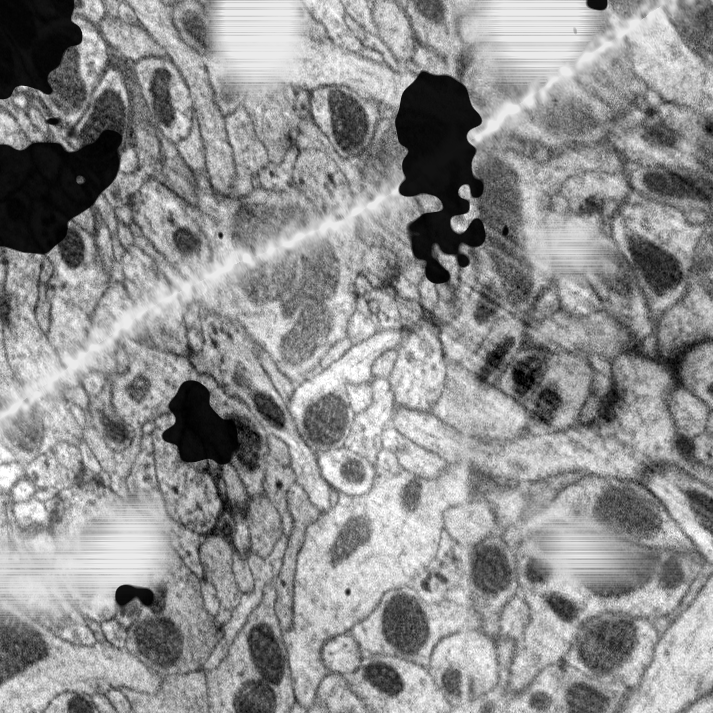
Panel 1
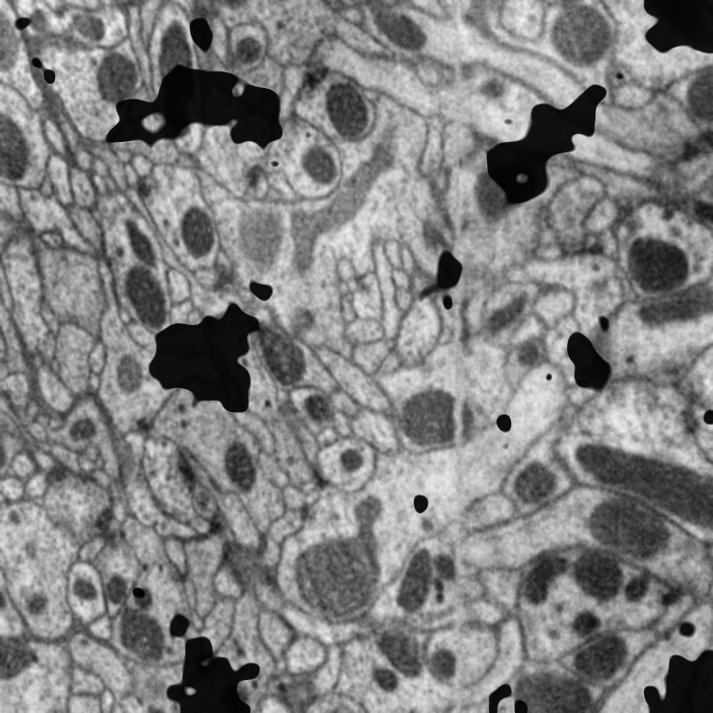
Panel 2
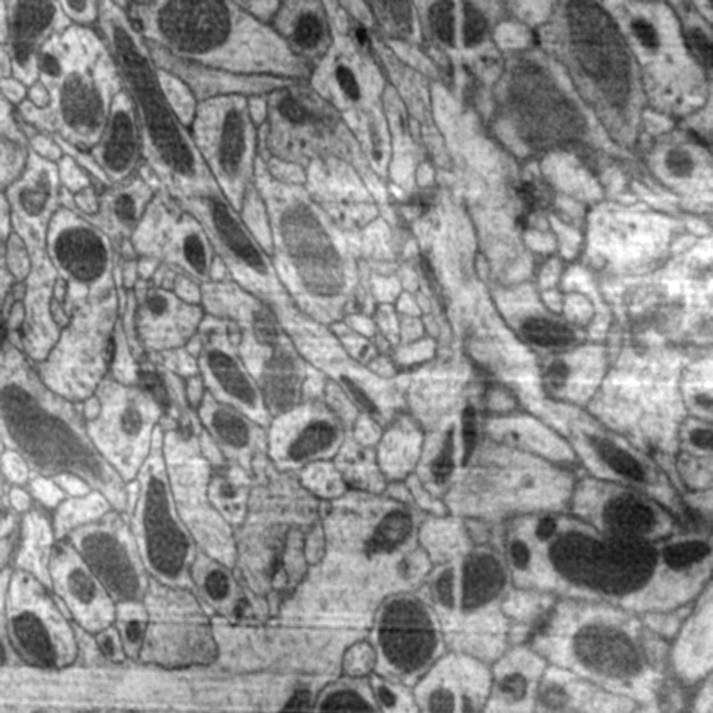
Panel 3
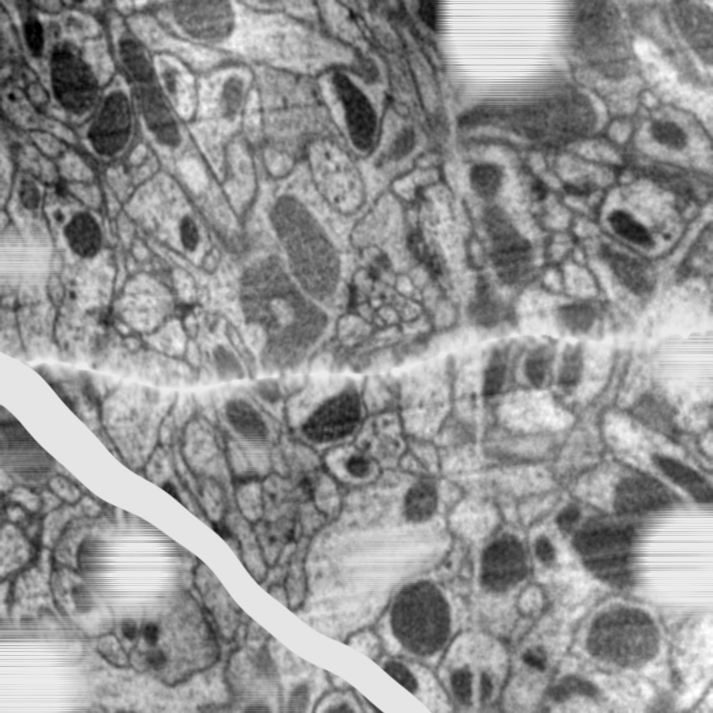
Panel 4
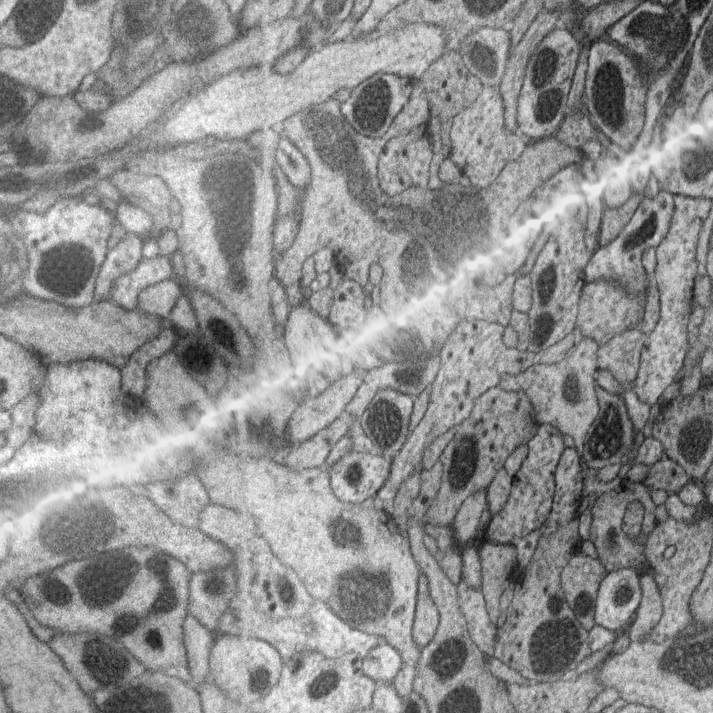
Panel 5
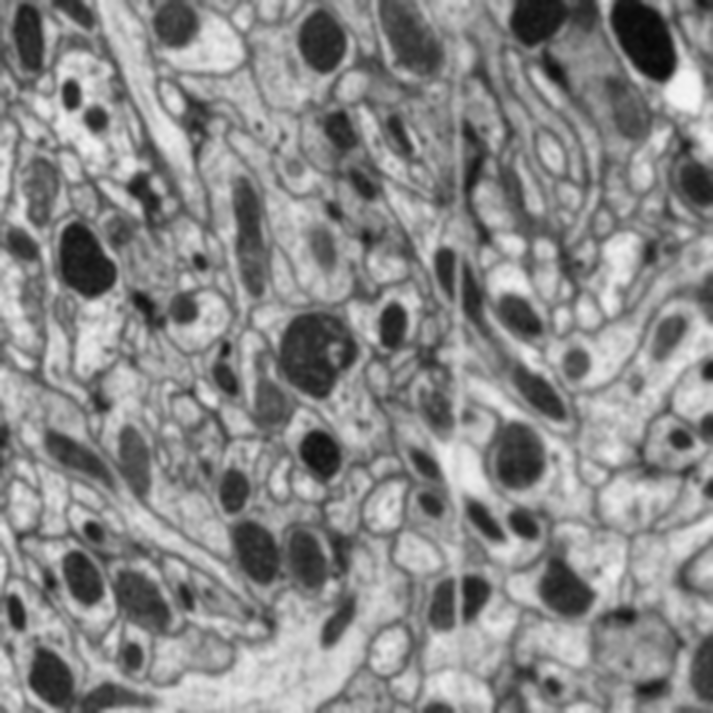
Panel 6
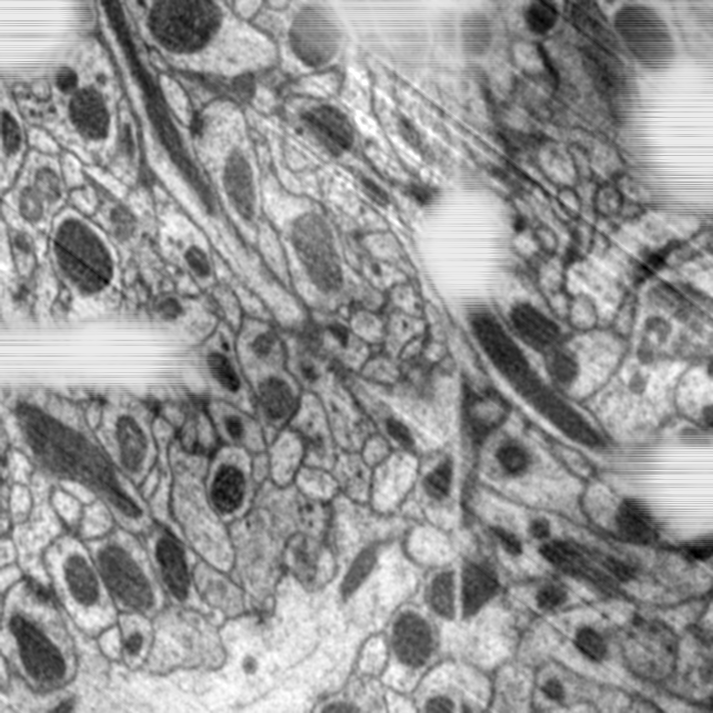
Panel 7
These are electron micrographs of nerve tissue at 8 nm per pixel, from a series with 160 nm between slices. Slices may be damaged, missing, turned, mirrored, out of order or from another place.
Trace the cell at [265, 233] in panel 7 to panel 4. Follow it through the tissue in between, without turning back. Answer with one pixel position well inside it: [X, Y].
[240, 187]

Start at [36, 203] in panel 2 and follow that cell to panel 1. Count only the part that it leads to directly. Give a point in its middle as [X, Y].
[78, 281]

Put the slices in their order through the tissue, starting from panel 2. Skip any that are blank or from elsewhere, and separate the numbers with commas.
2, 5, 1, 4, 3, 7, 6

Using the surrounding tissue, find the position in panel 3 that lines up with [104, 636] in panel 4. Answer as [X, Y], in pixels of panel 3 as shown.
[102, 627]

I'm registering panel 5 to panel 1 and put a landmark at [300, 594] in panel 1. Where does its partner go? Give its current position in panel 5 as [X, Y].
[409, 604]

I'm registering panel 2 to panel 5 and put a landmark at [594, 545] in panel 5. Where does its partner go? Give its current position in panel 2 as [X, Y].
[108, 539]

